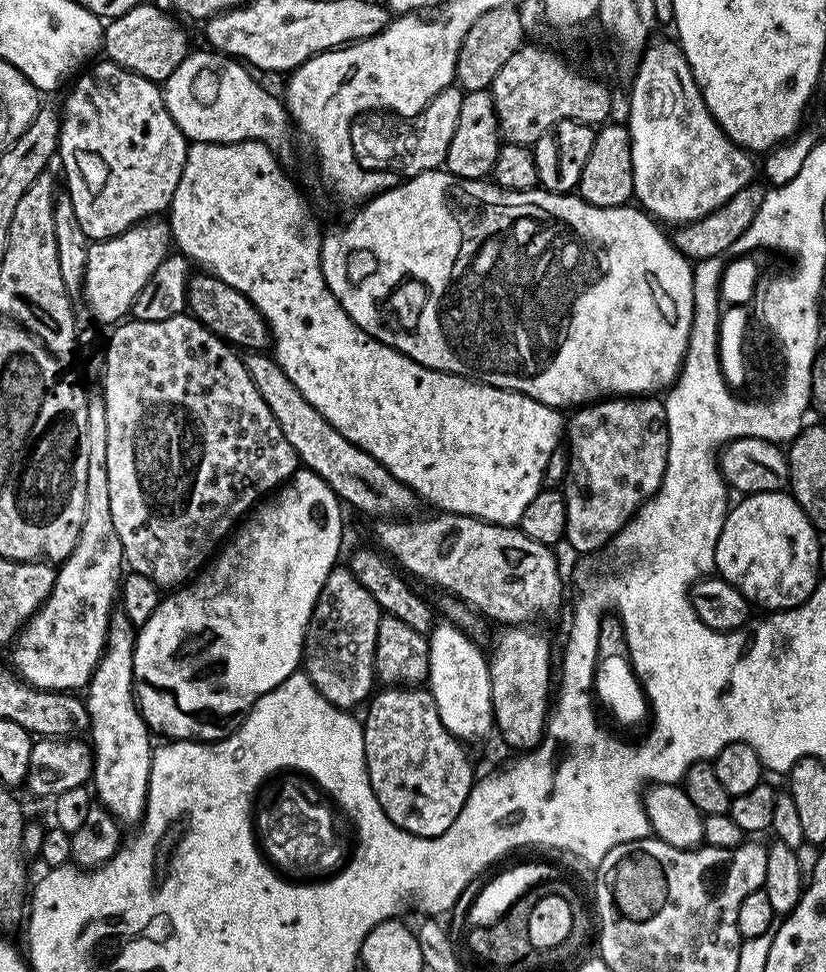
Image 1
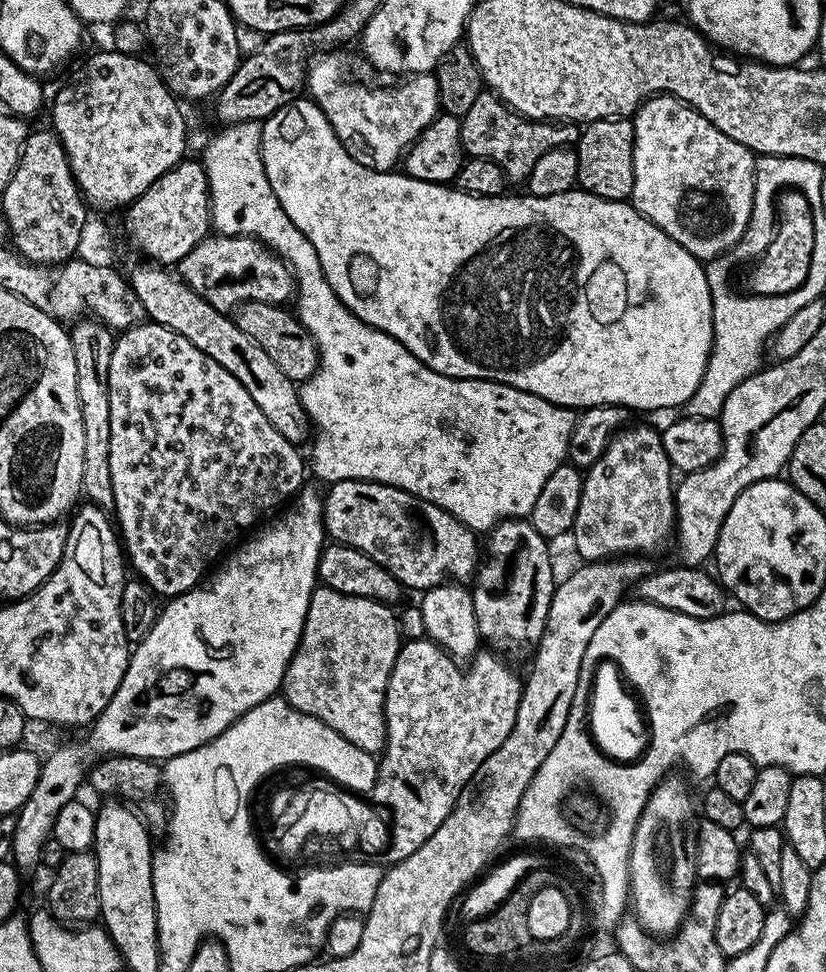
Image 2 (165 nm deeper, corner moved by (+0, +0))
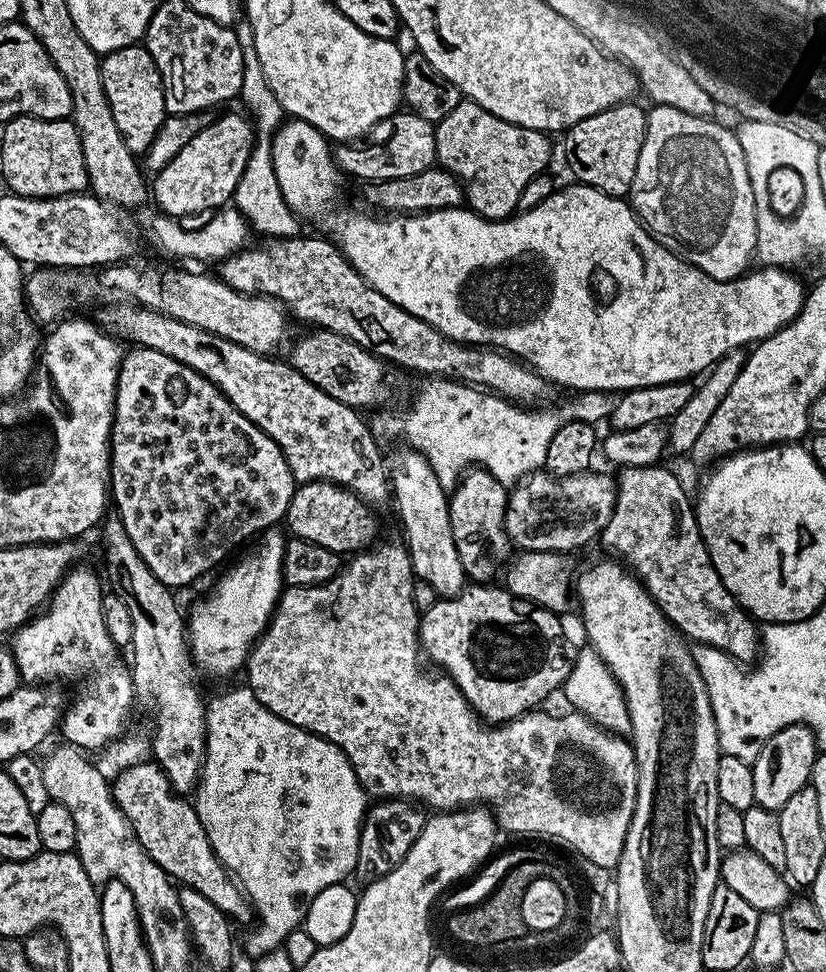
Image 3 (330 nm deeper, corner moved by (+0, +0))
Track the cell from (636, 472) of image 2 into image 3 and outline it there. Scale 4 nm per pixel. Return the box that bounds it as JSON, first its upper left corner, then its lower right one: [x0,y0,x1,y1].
[598,467,762,662]

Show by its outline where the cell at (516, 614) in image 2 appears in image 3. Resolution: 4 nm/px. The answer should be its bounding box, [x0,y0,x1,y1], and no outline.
[448,466,514,582]

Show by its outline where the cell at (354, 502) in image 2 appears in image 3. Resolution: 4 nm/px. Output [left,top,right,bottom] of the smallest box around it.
[287,480,376,554]

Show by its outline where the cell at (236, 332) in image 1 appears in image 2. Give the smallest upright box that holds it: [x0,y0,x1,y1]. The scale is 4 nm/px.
[234,302,320,382]

